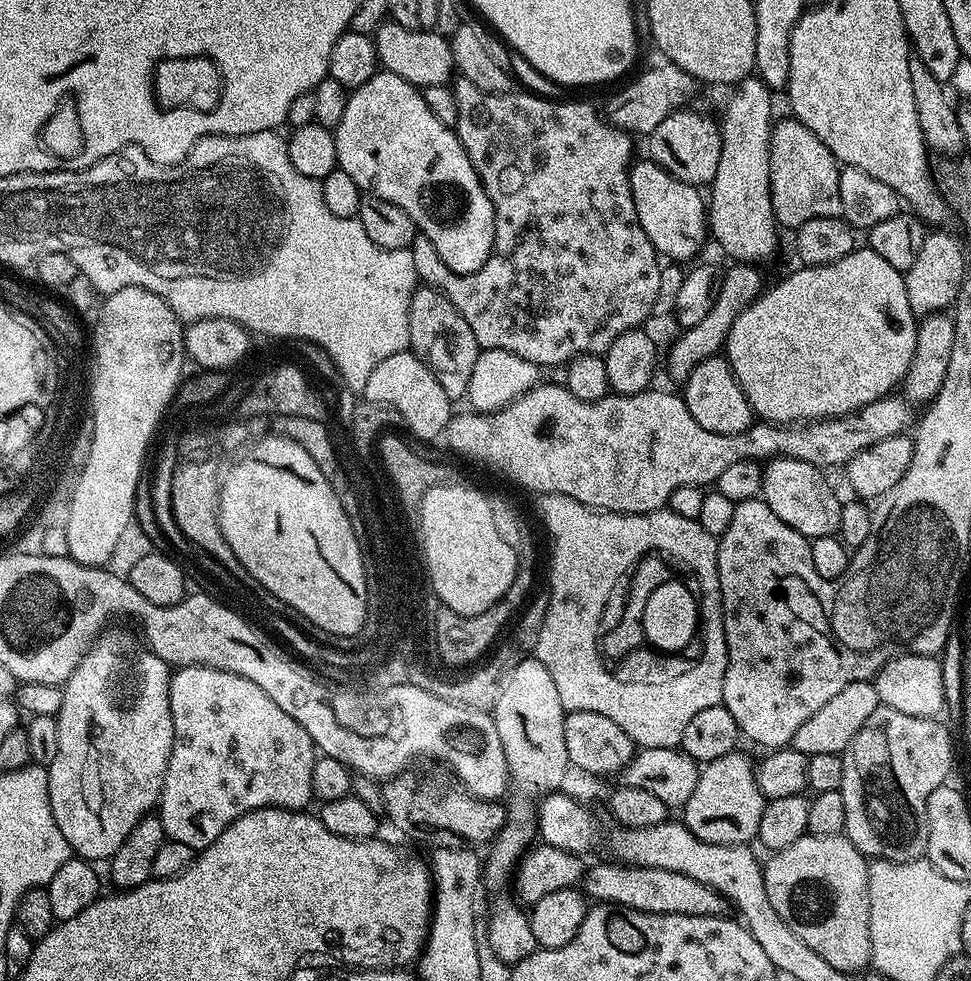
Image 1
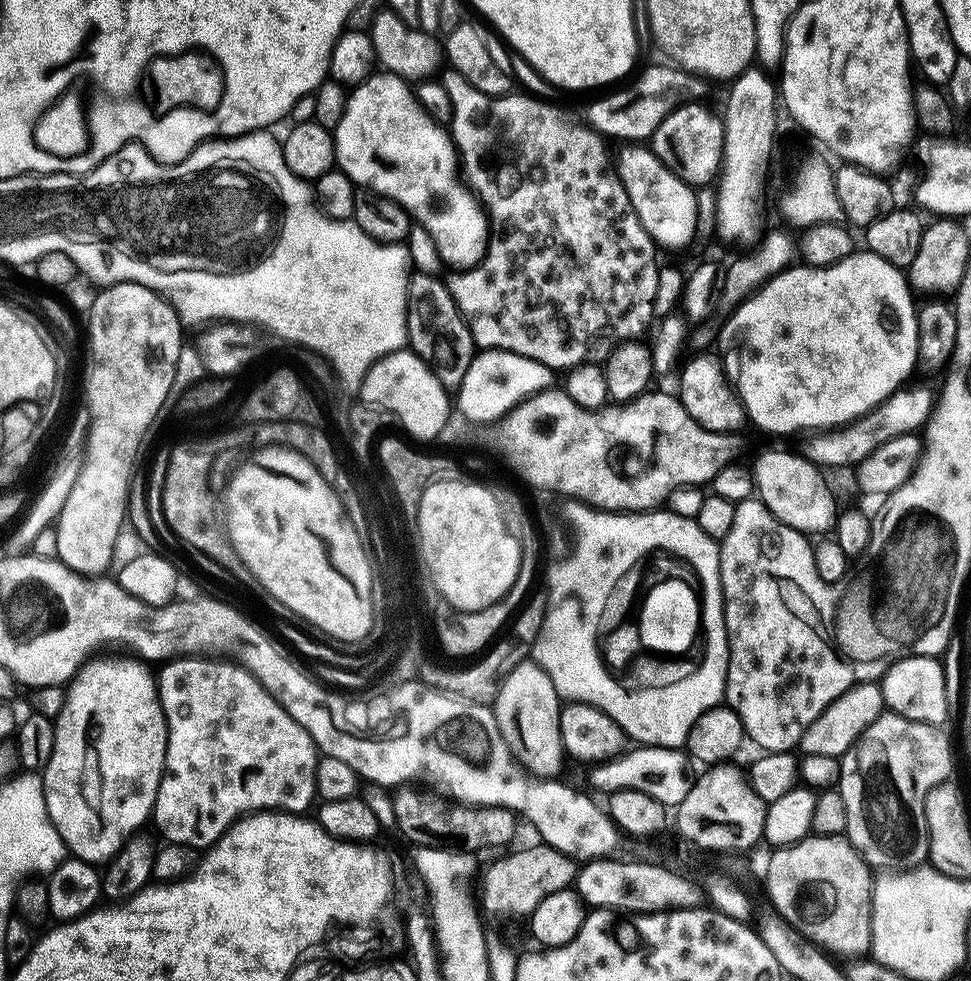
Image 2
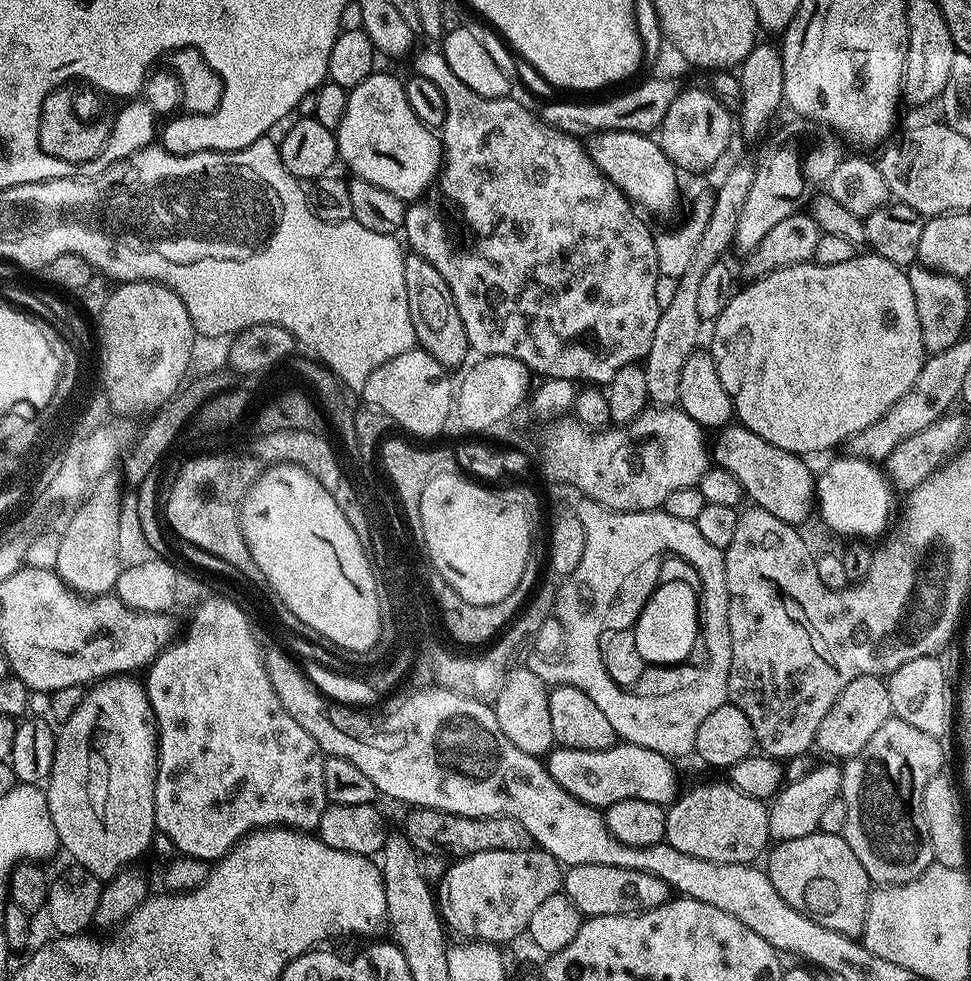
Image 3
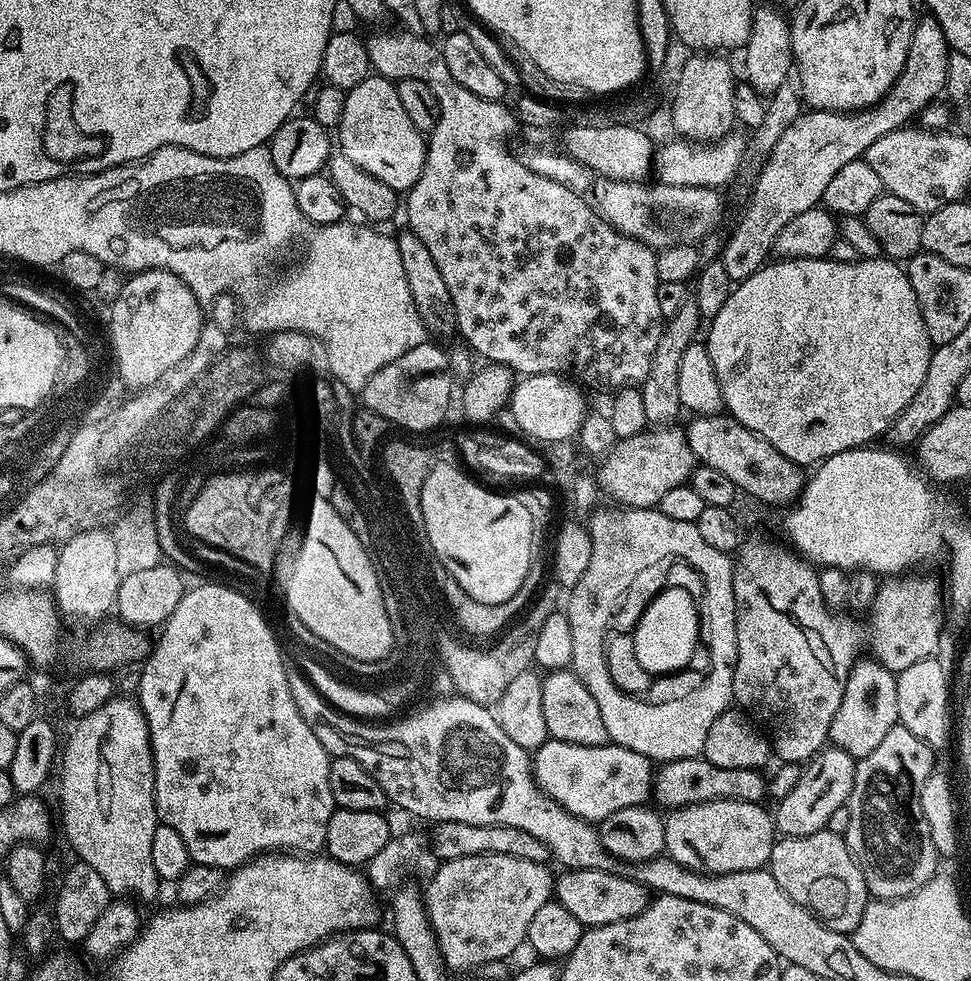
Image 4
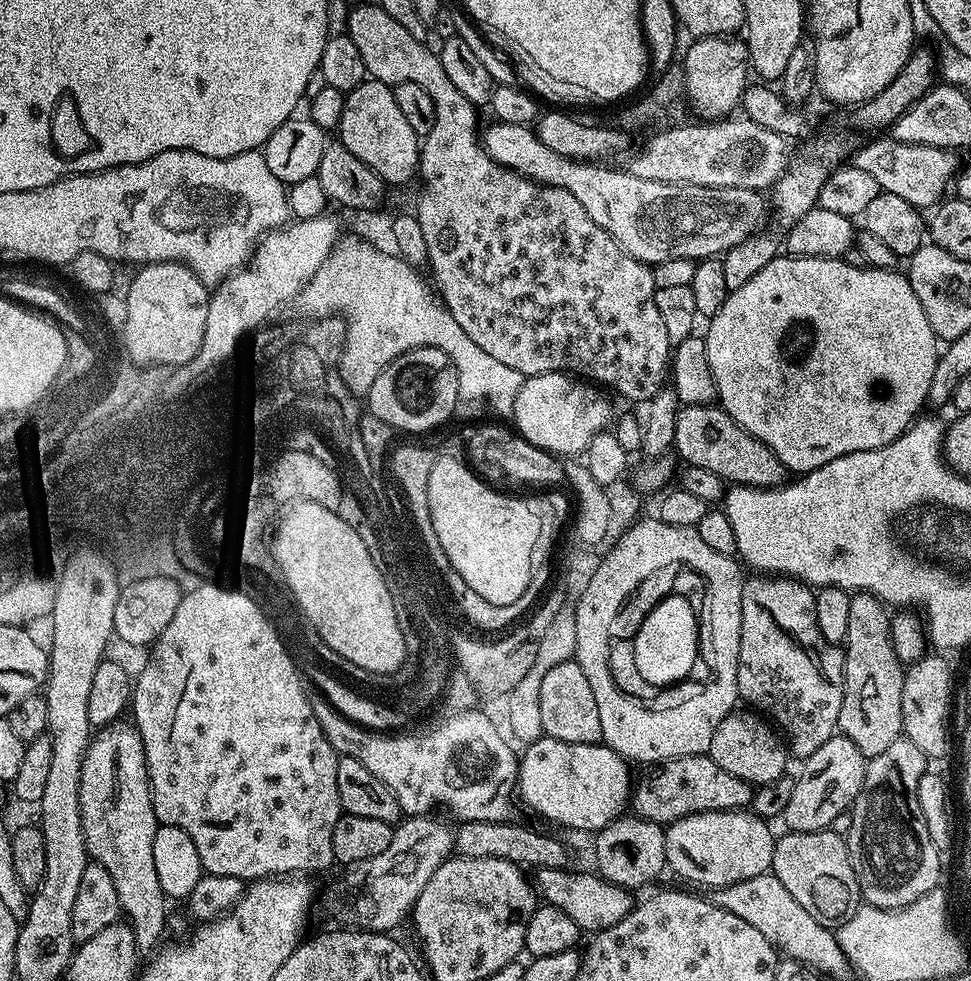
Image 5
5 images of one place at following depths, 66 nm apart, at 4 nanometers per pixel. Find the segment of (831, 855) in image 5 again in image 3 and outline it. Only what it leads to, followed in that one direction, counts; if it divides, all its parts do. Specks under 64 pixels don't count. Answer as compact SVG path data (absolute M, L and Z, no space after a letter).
M817 830L806 838L781 840L775 847L767 853L766 871L780 897L818 927L842 936L859 937L868 921L870 881L843 835Z

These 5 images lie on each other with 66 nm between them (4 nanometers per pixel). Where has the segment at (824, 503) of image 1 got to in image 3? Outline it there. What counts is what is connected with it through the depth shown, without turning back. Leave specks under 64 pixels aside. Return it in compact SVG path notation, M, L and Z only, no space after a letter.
M728 426L723 429L719 433L720 436L716 440L716 448L714 444L714 460L719 467L726 469L730 474L734 474L736 476L736 480L739 481L740 485L744 487L747 499L751 501L755 507L758 508L764 508L767 512L770 514L774 514L778 518L782 518L782 522L786 522L787 524L791 524L793 526L800 526L800 523L803 522L804 519L807 518L808 515L811 514L813 515L814 512L814 505L817 503L816 499L816 482L817 482L817 477L814 475L812 476L812 472L810 469L808 469L808 464L806 461L807 459L801 458L797 453L794 452L787 452L786 450L782 450L781 448L775 448L772 443L768 440L763 440L761 436L758 434L754 434L750 429L745 428L743 426Z

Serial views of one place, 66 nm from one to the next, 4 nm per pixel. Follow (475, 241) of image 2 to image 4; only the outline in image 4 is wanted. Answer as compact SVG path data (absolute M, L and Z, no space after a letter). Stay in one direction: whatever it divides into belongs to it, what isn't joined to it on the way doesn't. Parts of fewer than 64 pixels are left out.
M370 74L348 91L338 135L339 151L350 158L350 162L362 166L366 174L386 182L386 186L407 190L418 182L428 156L426 140L410 122L393 81Z

